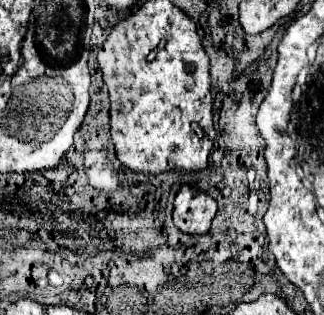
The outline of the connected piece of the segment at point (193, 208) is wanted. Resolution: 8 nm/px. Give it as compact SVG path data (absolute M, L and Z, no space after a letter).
M182 185L174 199L174 223L188 235L204 235L216 215L216 201L206 191Z

